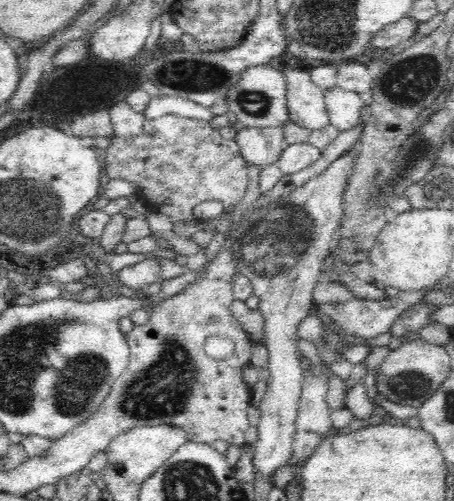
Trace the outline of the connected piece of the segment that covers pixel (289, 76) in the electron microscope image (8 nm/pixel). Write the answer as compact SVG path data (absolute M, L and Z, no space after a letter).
M284 63L278 65L287 83L289 120L310 131L330 124L325 105L326 92L311 81L310 71Z

